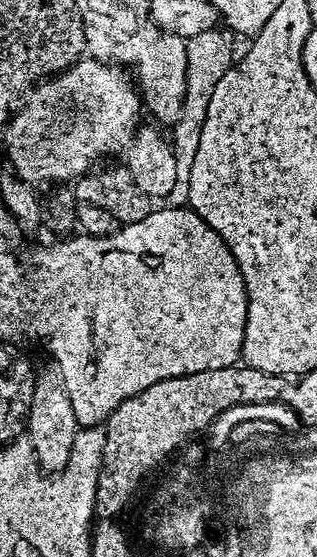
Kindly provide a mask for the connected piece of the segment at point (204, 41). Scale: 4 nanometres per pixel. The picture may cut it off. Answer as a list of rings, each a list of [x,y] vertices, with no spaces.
[[[229,29],[224,30],[203,31],[187,39],[187,89],[183,109],[171,127],[173,131],[171,142],[175,153],[175,189],[171,203],[175,207],[184,207],[188,204],[191,165],[195,165],[195,153],[199,150],[199,133],[203,133],[203,121],[207,121],[207,105],[215,93],[215,85],[219,85],[219,77],[223,77],[223,73],[227,73],[227,69],[235,62],[234,32]]]

